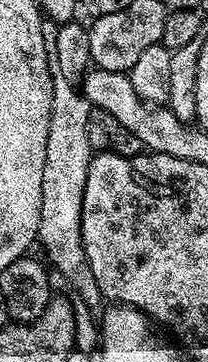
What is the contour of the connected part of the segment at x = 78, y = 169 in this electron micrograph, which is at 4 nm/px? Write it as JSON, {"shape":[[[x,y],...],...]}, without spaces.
{"shape":[[[45,19],[43,23],[44,51],[47,53],[48,71],[52,75],[53,91],[37,243],[39,247],[42,247],[48,259],[46,262],[53,269],[55,267],[79,291],[78,298],[97,313],[102,310],[100,302],[102,303],[103,296],[95,283],[94,274],[91,273],[82,245],[83,191],[86,188],[87,169],[90,167],[93,156],[87,139],[87,123],[92,107],[86,101],[84,94],[79,92],[74,84],[69,83],[60,72],[55,42],[58,29],[58,24]]]}

